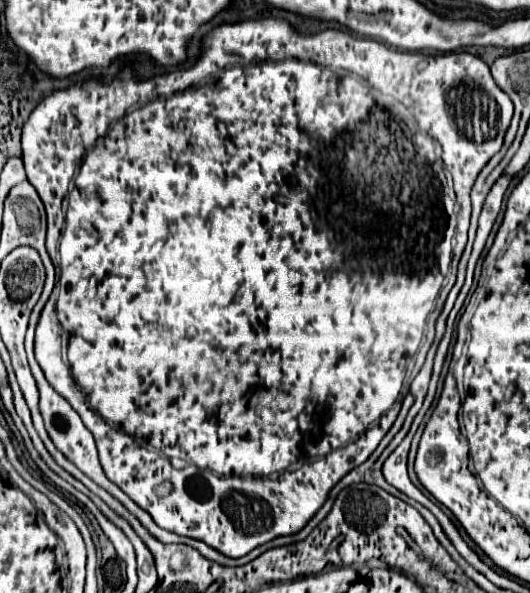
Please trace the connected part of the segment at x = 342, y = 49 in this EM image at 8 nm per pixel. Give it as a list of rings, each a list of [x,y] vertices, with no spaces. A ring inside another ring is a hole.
[[[272,17],[272,19],[258,19],[258,21],[252,21],[252,19],[250,19],[250,21],[240,21],[240,23],[232,23],[232,25],[220,25],[220,27],[218,27],[218,29],[214,29],[214,31],[212,31],[212,33],[208,33],[208,35],[206,35],[206,37],[204,37],[204,45],[206,45],[206,49],[204,49],[204,53],[202,53],[202,57],[200,57],[200,61],[198,61],[198,63],[196,63],[196,65],[194,65],[194,67],[190,67],[190,69],[182,69],[182,71],[174,71],[174,73],[166,73],[166,75],[156,75],[156,77],[150,77],[150,79],[146,79],[146,81],[136,81],[136,79],[134,79],[134,75],[132,75],[132,71],[130,71],[130,69],[128,69],[128,67],[124,67],[124,69],[122,69],[122,71],[120,71],[120,75],[118,75],[118,77],[116,77],[116,81],[114,81],[114,83],[110,83],[110,85],[102,85],[102,83],[100,83],[100,81],[96,81],[96,79],[92,79],[92,81],[88,81],[88,83],[84,83],[84,85],[74,85],[74,87],[70,87],[70,89],[65,89],[65,90],[56,90],[56,91],[55,91],[55,92],[54,92],[54,93],[52,93],[52,95],[50,95],[50,97],[46,97],[46,99],[44,99],[44,101],[42,101],[42,103],[40,103],[40,105],[38,105],[38,107],[36,107],[36,109],[34,109],[34,111],[32,111],[32,113],[30,113],[30,117],[28,117],[28,121],[26,121],[26,123],[24,123],[24,127],[22,127],[22,151],[24,151],[24,155],[22,155],[22,159],[24,159],[24,167],[26,167],[26,175],[28,175],[28,181],[30,181],[30,183],[32,183],[32,185],[34,185],[34,187],[36,187],[36,191],[38,191],[38,195],[40,195],[40,199],[42,199],[42,201],[44,201],[44,207],[46,207],[46,213],[48,213],[48,251],[50,251],[50,253],[52,253],[52,257],[54,257],[54,259],[56,259],[56,255],[54,255],[54,253],[58,253],[58,251],[60,251],[60,257],[62,257],[62,259],[60,259],[60,263],[62,263],[62,265],[60,265],[60,263],[58,263],[58,281],[56,281],[56,289],[54,289],[54,295],[56,295],[56,315],[58,315],[58,321],[60,321],[60,325],[62,325],[62,331],[64,331],[64,337],[66,337],[66,361],[64,361],[64,355],[62,355],[62,351],[60,351],[60,331],[58,331],[58,339],[56,339],[56,337],[54,337],[54,327],[52,327],[52,329],[50,329],[50,327],[48,327],[48,337],[42,337],[42,341],[48,341],[48,355],[46,355],[46,357],[44,357],[44,353],[46,353],[46,349],[44,349],[44,351],[42,351],[42,361],[44,361],[44,363],[42,363],[42,365],[46,365],[46,367],[42,367],[42,371],[44,371],[44,375],[46,375],[46,379],[48,379],[48,383],[50,383],[50,385],[52,385],[52,387],[54,387],[54,389],[56,389],[56,391],[58,391],[58,393],[60,393],[60,395],[62,395],[62,397],[64,397],[64,399],[66,399],[66,401],[68,401],[68,403],[70,403],[70,405],[72,405],[72,407],[74,407],[74,409],[76,409],[76,413],[78,413],[78,415],[80,415],[80,417],[82,417],[82,423],[84,423],[84,425],[86,425],[86,427],[88,427],[88,429],[90,429],[90,433],[92,433],[92,435],[94,435],[94,439],[96,439],[96,447],[98,447],[98,453],[100,453],[100,463],[102,463],[102,467],[104,467],[104,473],[106,473],[106,477],[108,477],[108,479],[110,479],[110,481],[114,481],[114,483],[116,483],[116,485],[118,485],[118,487],[120,487],[120,489],[122,489],[122,491],[124,491],[124,493],[126,493],[126,495],[128,495],[128,497],[130,497],[130,499],[132,499],[132,501],[134,501],[134,503],[136,503],[136,505],[140,505],[140,507],[142,507],[142,509],[144,509],[144,511],[148,511],[148,513],[150,513],[150,517],[152,517],[152,519],[154,519],[154,521],[156,521],[156,525],[158,525],[158,527],[162,527],[162,529],[166,529],[166,531],[172,531],[172,533],[178,533],[178,535],[186,535],[186,537],[192,537],[192,539],[200,539],[200,541],[204,541],[204,543],[208,543],[208,545],[210,545],[210,547],[214,547],[214,549],[216,549],[216,551],[220,551],[220,553],[224,553],[224,555],[228,555],[228,557],[242,557],[242,555],[246,555],[246,553],[250,553],[250,551],[252,551],[252,549],[254,549],[254,547],[258,547],[258,545],[262,545],[262,543],[266,543],[266,541],[270,541],[270,539],[274,539],[274,537],[278,537],[278,535],[294,535],[294,533],[298,533],[298,531],[300,531],[300,529],[302,529],[302,527],[304,527],[304,525],[306,525],[306,523],[308,523],[308,521],[310,521],[310,519],[312,519],[312,517],[314,517],[314,513],[316,513],[316,511],[318,511],[318,509],[320,509],[320,507],[322,507],[322,505],[324,505],[324,501],[326,501],[326,497],[328,497],[328,491],[330,491],[330,489],[332,489],[332,487],[334,487],[334,485],[336,485],[336,483],[338,483],[338,481],[340,481],[340,479],[342,479],[342,477],[344,477],[344,475],[346,475],[346,473],[348,473],[348,471],[352,471],[352,469],[354,469],[354,467],[358,467],[358,465],[362,465],[362,463],[364,463],[364,461],[366,461],[366,459],[368,459],[368,457],[370,457],[370,455],[372,455],[372,451],[374,451],[374,449],[376,449],[376,447],[378,447],[378,443],[380,443],[380,439],[382,439],[382,437],[384,437],[384,435],[386,435],[386,431],[388,431],[388,429],[390,429],[390,427],[392,427],[392,423],[394,423],[394,419],[396,419],[396,415],[398,415],[398,411],[400,411],[400,405],[402,405],[402,403],[400,403],[400,397],[404,397],[404,393],[406,393],[406,391],[408,391],[408,383],[410,383],[410,381],[412,381],[412,379],[414,379],[414,375],[416,375],[416,371],[420,371],[420,367],[422,367],[422,363],[424,363],[424,355],[426,355],[426,349],[428,349],[428,347],[430,347],[430,345],[432,345],[432,341],[434,341],[434,323],[436,323],[436,319],[438,319],[438,315],[440,315],[440,311],[442,311],[442,305],[444,305],[444,301],[446,301],[446,295],[448,295],[448,293],[444,293],[444,291],[442,291],[442,289],[440,289],[440,287],[442,287],[442,281],[444,281],[444,277],[446,277],[446,273],[448,273],[448,269],[450,269],[450,261],[452,261],[452,267],[456,267],[456,272],[457,272],[457,267],[458,267],[458,263],[459,263],[459,260],[460,260],[460,258],[461,258],[461,256],[462,256],[462,253],[463,253],[463,251],[464,251],[464,248],[465,248],[465,246],[466,246],[466,243],[467,243],[467,239],[468,239],[468,234],[467,234],[467,233],[468,233],[468,230],[469,230],[469,226],[470,226],[470,217],[471,217],[471,211],[472,211],[472,206],[471,206],[471,198],[470,198],[470,192],[471,192],[471,189],[472,189],[472,185],[474,185],[474,179],[476,179],[476,175],[478,175],[478,173],[480,173],[480,171],[482,171],[482,167],[484,167],[484,165],[486,165],[486,163],[488,163],[488,161],[490,161],[490,157],[492,157],[492,155],[494,155],[494,153],[498,153],[498,151],[500,151],[500,147],[502,147],[502,141],[504,141],[504,133],[506,133],[506,129],[508,129],[508,125],[510,125],[510,119],[512,119],[512,111],[514,111],[514,107],[512,107],[512,103],[510,103],[510,97],[508,97],[508,95],[506,95],[506,93],[504,93],[504,91],[502,91],[502,89],[500,89],[500,87],[498,87],[498,85],[496,85],[496,83],[494,83],[494,79],[490,79],[490,67],[488,67],[488,65],[486,65],[486,63],[484,63],[484,61],[482,61],[482,59],[480,59],[480,57],[476,57],[476,55],[472,55],[472,53],[466,53],[466,51],[452,51],[452,53],[440,53],[440,55],[434,55],[434,61],[436,61],[436,65],[438,65],[438,71],[436,71],[436,67],[434,67],[434,63],[430,63],[430,59],[432,59],[432,57],[430,57],[430,55],[424,55],[424,53],[410,53],[410,51],[404,51],[404,53],[398,53],[398,51],[396,51],[396,49],[390,49],[390,47],[386,47],[386,45],[384,45],[384,43],[378,43],[378,41],[362,41],[362,39],[356,39],[356,37],[354,37],[354,35],[350,35],[350,33],[346,33],[346,31],[340,31],[340,29],[326,29],[326,31],[320,31],[320,33],[308,33],[308,35],[304,35],[304,33],[300,33],[300,31],[296,31],[296,29],[294,29],[294,27],[292,27],[292,25],[290,25],[290,23],[288,23],[288,21],[286,21],[286,19],[274,19],[274,17]],[[374,91],[376,91],[376,93],[380,93],[380,95],[382,95],[382,97],[390,97],[390,99],[394,99],[394,101],[400,101],[400,103],[402,103],[402,105],[404,105],[404,107],[406,107],[406,109],[408,109],[408,111],[412,111],[412,113],[414,113],[414,117],[416,117],[416,121],[418,121],[418,125],[416,125],[416,123],[398,123],[398,127],[406,127],[406,139],[402,139],[402,131],[398,131],[398,137],[392,137],[392,131],[390,131],[390,123],[392,123],[392,115],[378,115],[378,97],[376,97],[376,95],[374,95]],[[436,146],[437,146],[437,147],[438,147],[438,148],[440,148],[440,149],[441,149],[441,151],[442,151],[442,154],[441,154],[441,158],[442,158],[442,161],[444,161],[444,167],[446,167],[446,169],[448,169],[448,171],[450,171],[450,175],[452,175],[452,183],[454,183],[454,193],[456,193],[456,195],[454,195],[454,193],[450,193],[450,187],[448,187],[448,185],[442,185],[442,183],[440,183],[440,177],[442,177],[442,175],[444,175],[444,173],[442,173],[442,169],[444,169],[444,167],[442,167],[442,161],[440,161],[440,157],[438,157],[438,153],[436,153]],[[312,155],[318,155],[318,157],[320,157],[320,163],[316,163],[316,161],[312,161]],[[78,165],[80,165],[80,173],[78,173],[78,177],[76,177],[76,189],[74,189],[74,193],[72,193],[72,195],[68,195],[68,215],[64,215],[64,213],[62,213],[62,199],[64,199],[64,197],[66,197],[66,193],[68,193],[68,183],[70,183],[70,179],[72,179],[72,175],[74,175],[74,171],[76,171],[76,167],[78,167]],[[454,233],[457,233],[457,235],[456,235],[456,240],[457,240],[457,243],[456,243],[456,246],[455,246],[455,248],[454,248],[454,255],[453,255],[453,259],[452,259],[452,245],[450,245],[450,243],[452,243],[452,237],[454,237]],[[164,481],[170,481],[170,483],[172,483],[172,487],[174,487],[174,489],[172,489],[172,491],[162,491],[162,489],[160,489],[160,485],[162,485],[162,483],[164,483]]]

